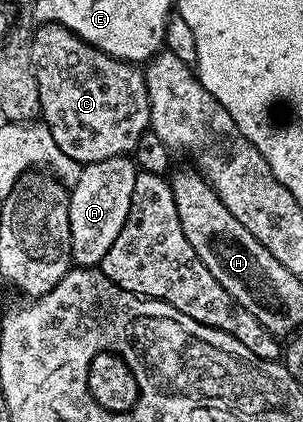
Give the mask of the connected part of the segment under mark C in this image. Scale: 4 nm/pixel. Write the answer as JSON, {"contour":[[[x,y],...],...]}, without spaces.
{"contour":[[[43,22],[36,28],[38,30],[34,32],[33,39],[27,42],[27,49],[29,51],[29,59],[33,65],[33,71],[35,72],[35,80],[39,84],[40,117],[45,125],[48,126],[51,136],[55,136],[55,144],[59,144],[59,148],[63,148],[63,152],[67,156],[71,156],[73,162],[82,164],[108,160],[111,157],[119,157],[121,155],[132,155],[133,149],[137,146],[139,136],[149,129],[149,97],[147,96],[147,84],[145,83],[144,73],[132,62],[124,62],[118,58],[112,58],[111,55],[97,50],[79,36],[75,36],[75,32],[63,28],[58,22]]]}

